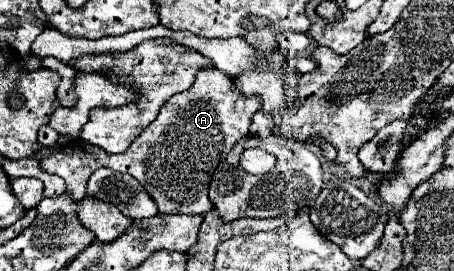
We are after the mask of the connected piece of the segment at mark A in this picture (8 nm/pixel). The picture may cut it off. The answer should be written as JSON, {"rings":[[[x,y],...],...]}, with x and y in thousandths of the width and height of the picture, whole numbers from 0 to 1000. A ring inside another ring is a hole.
{"rings":[[[443,251],[425,317],[377,354],[377,369],[359,384],[346,443],[284,539],[280,561],[240,568],[174,509],[95,583],[90,627],[134,649],[148,672],[148,716],[165,745],[183,738],[196,649],[214,620],[236,613],[302,657],[324,716],[341,731],[355,790],[452,790],[469,768],[456,731],[465,642],[513,531],[548,494],[553,435],[570,399],[575,362],[531,347],[509,280],[478,251]]]}

